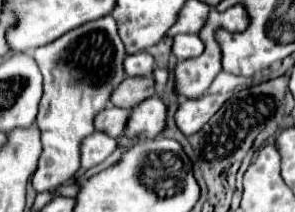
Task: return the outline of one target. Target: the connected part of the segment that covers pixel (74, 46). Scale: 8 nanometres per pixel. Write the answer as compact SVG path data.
M101 16L89 24L83 24L33 52L33 58L39 64L39 70L45 80L45 92L37 116L43 154L39 158L35 174L31 176L35 192L47 192L51 188L57 188L81 168L79 144L85 136L95 132L95 114L109 106L111 92L125 78L125 56L127 54L117 34L117 24L113 16Z

